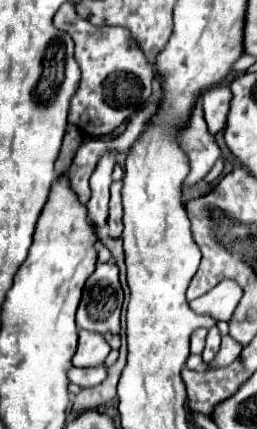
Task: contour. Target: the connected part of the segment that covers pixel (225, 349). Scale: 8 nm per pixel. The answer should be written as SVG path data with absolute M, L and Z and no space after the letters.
M227 335L227 337L223 337L223 341L221 341L219 353L215 355L215 359L213 359L211 363L207 363L207 367L211 367L211 369L215 369L215 367L225 367L225 365L233 363L233 361L239 357L239 353L241 353L241 345Z

